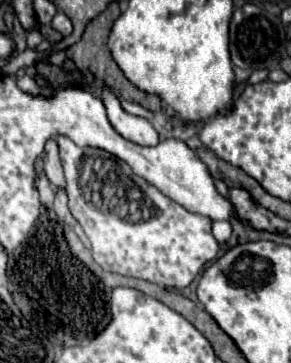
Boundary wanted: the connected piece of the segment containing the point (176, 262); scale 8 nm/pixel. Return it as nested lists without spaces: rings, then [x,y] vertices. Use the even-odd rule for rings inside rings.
[[[56,136],[60,160],[66,176],[66,194],[70,200],[70,212],[84,228],[86,236],[92,244],[92,258],[108,272],[148,280],[152,284],[164,288],[186,288],[206,262],[214,260],[218,254],[218,242],[212,236],[212,220],[186,210],[176,204],[168,196],[164,196],[158,188],[150,188],[150,184],[136,176],[126,162],[120,162],[116,156],[100,150],[100,148],[80,148],[66,136]]]

